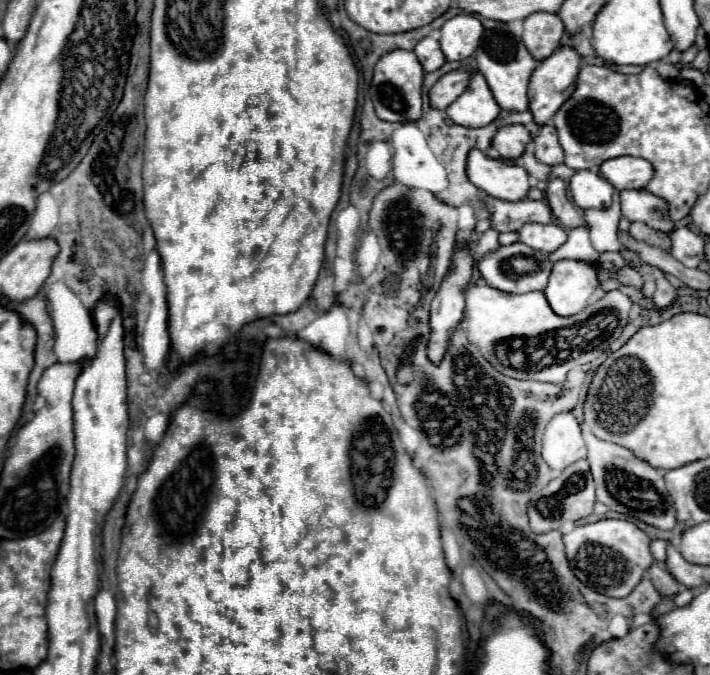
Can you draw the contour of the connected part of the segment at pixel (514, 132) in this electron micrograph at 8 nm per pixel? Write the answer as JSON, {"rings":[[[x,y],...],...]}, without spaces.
{"rings":[[[506,125],[492,139],[492,147],[498,149],[502,159],[518,159],[528,143],[532,143],[532,135],[524,125]]]}

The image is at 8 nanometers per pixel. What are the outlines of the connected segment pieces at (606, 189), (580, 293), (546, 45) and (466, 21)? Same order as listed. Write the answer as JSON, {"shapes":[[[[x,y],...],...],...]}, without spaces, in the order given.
{"shapes":[[[[576,171],[570,179],[574,203],[582,209],[608,209],[612,205],[612,185],[594,171]]],[[[564,259],[556,261],[548,287],[544,289],[550,307],[562,315],[580,313],[588,303],[594,291],[600,289],[598,269],[586,261]]],[[[532,13],[524,19],[522,41],[530,55],[538,61],[546,59],[564,35],[564,23],[556,13]]],[[[468,13],[448,19],[440,29],[440,47],[448,61],[466,61],[476,51],[484,33],[482,23]]]]}

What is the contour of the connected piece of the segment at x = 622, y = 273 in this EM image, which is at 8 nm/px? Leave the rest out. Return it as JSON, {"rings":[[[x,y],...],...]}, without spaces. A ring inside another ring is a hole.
{"rings":[[[620,269],[620,271],[616,273],[616,277],[618,277],[618,281],[620,281],[622,285],[632,285],[634,289],[642,291],[644,277],[642,277],[636,269]]]}

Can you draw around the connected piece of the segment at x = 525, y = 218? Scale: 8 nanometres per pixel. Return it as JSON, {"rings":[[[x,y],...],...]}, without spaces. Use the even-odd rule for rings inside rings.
{"rings":[[[486,197],[486,201],[492,201],[492,227],[500,233],[520,231],[526,223],[552,223],[552,209],[546,201],[522,199],[508,203],[492,197]]]}

